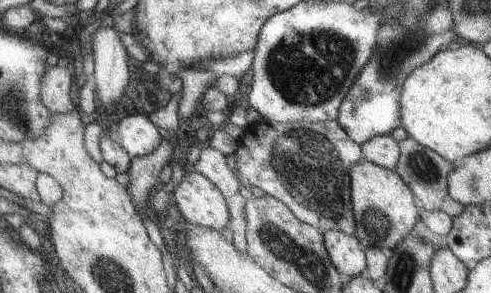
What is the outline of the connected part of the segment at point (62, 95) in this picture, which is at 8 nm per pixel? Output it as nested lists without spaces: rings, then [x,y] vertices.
[[[49,67],[41,85],[41,101],[51,113],[71,113],[75,103],[71,103],[71,73],[67,67]]]

